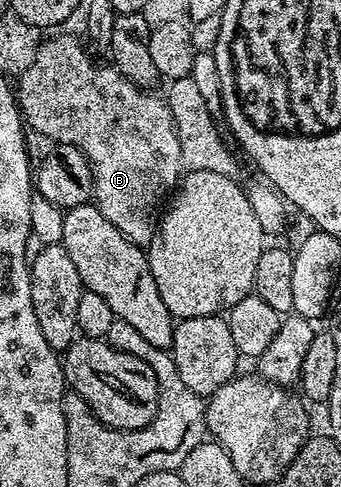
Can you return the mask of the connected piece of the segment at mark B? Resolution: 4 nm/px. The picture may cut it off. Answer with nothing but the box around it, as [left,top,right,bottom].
[17,36,185,246]

